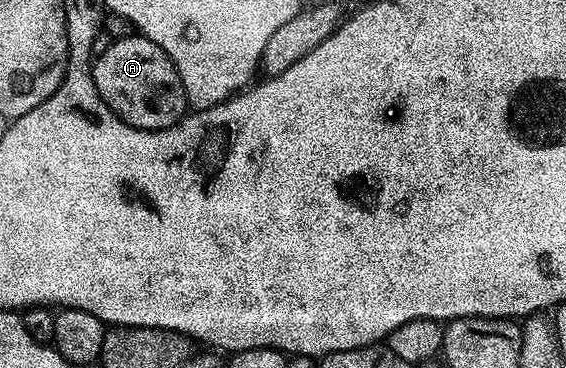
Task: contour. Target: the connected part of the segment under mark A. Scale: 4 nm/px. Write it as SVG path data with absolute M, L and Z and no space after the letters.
M132 35L115 39L91 66L93 83L105 103L127 125L138 129L167 129L188 112L185 87L177 67L148 37Z

